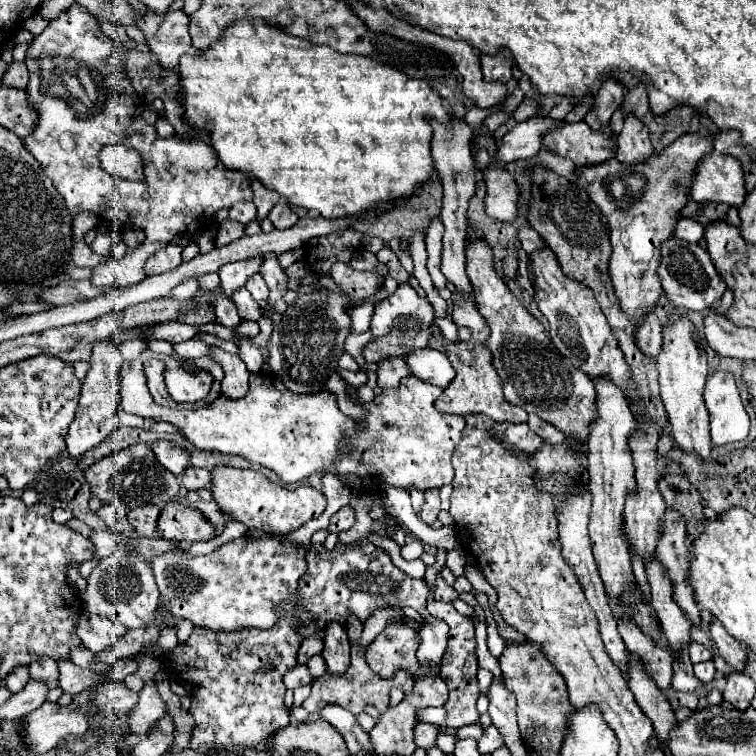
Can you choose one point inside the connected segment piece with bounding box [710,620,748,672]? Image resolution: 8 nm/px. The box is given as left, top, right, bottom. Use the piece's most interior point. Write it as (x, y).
(730, 649)

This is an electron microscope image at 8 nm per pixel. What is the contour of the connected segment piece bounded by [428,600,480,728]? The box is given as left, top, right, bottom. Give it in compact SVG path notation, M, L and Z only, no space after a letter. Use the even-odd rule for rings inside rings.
M430 600L428 612L434 618L438 618L438 620L442 620L450 626L450 640L448 640L448 646L446 646L446 656L442 660L442 678L446 680L446 684L450 688L450 698L444 704L444 708L448 710L448 726L460 728L460 726L466 726L466 724L474 724L474 722L480 720L480 714L476 710L476 700L480 696L480 688L478 688L478 680L476 680L478 662L476 662L474 624L472 624L470 618L458 614L456 608L452 604L446 604L446 602Z

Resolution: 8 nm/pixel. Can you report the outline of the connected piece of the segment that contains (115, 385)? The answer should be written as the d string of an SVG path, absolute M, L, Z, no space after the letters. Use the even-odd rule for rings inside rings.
M96 342L90 358L90 370L82 384L80 394L80 408L76 410L76 418L70 424L68 436L66 436L66 450L70 456L82 456L86 450L98 446L116 426L116 410L120 406L120 368L122 368L122 354L118 348L110 342Z

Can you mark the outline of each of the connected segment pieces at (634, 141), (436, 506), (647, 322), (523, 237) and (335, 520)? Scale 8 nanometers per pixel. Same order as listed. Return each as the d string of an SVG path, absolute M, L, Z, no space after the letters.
M626 116L624 130L620 132L616 142L618 142L616 158L626 164L646 162L646 158L650 158L654 154L646 126L634 116Z
M436 488L426 490L426 492L424 492L424 498L426 498L426 502L424 502L422 510L420 510L420 518L422 518L426 524L432 524L432 522L436 520L438 512L440 512L440 492L438 492Z
M650 312L646 314L646 318L642 318L642 326L638 326L636 330L636 340L640 350L650 356L656 358L660 348L662 348L662 324L658 322L656 314Z
M522 226L518 228L518 238L520 238L520 244L526 252L532 252L532 250L538 250L542 248L542 240L538 234L534 234L534 230L530 226Z
M342 506L336 514L330 516L330 526L328 526L328 532L342 532L342 530L348 530L350 526L354 524L354 510L352 506Z

